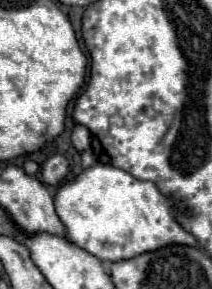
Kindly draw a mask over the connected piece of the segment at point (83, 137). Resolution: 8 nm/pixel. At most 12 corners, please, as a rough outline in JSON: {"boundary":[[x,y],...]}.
{"boundary":[[84,126],[72,130],[72,146],[90,150],[90,132]]}

